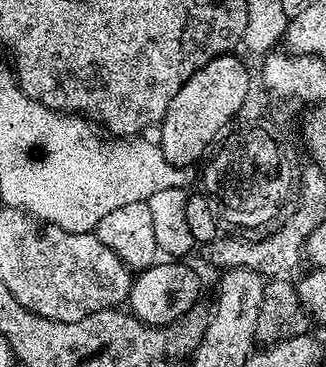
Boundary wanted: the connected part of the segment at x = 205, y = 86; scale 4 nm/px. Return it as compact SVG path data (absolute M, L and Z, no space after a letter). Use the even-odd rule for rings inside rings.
M231 54L208 62L208 66L196 70L196 74L180 86L176 98L172 98L160 125L160 147L168 162L190 166L193 160L201 161L207 155L206 147L210 143L213 145L223 135L227 125L241 113L238 111L250 92L250 72L245 62L236 57Z

